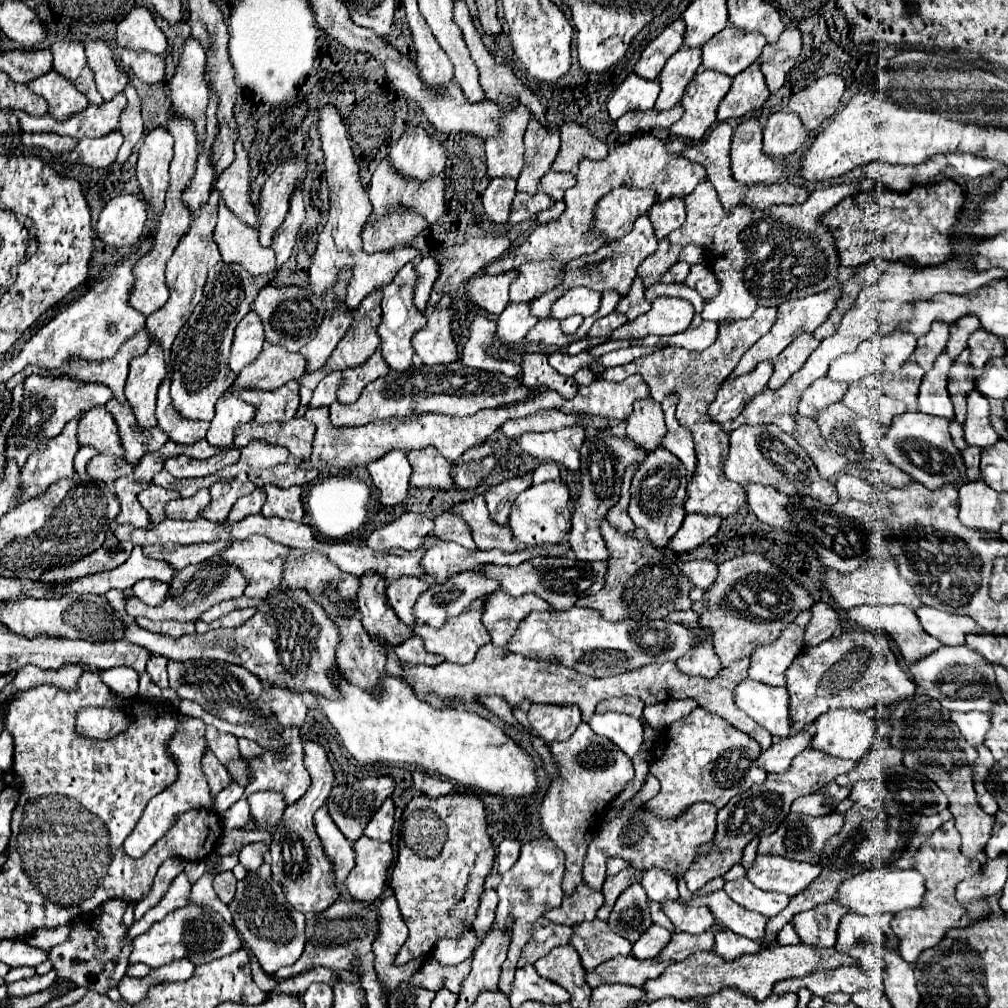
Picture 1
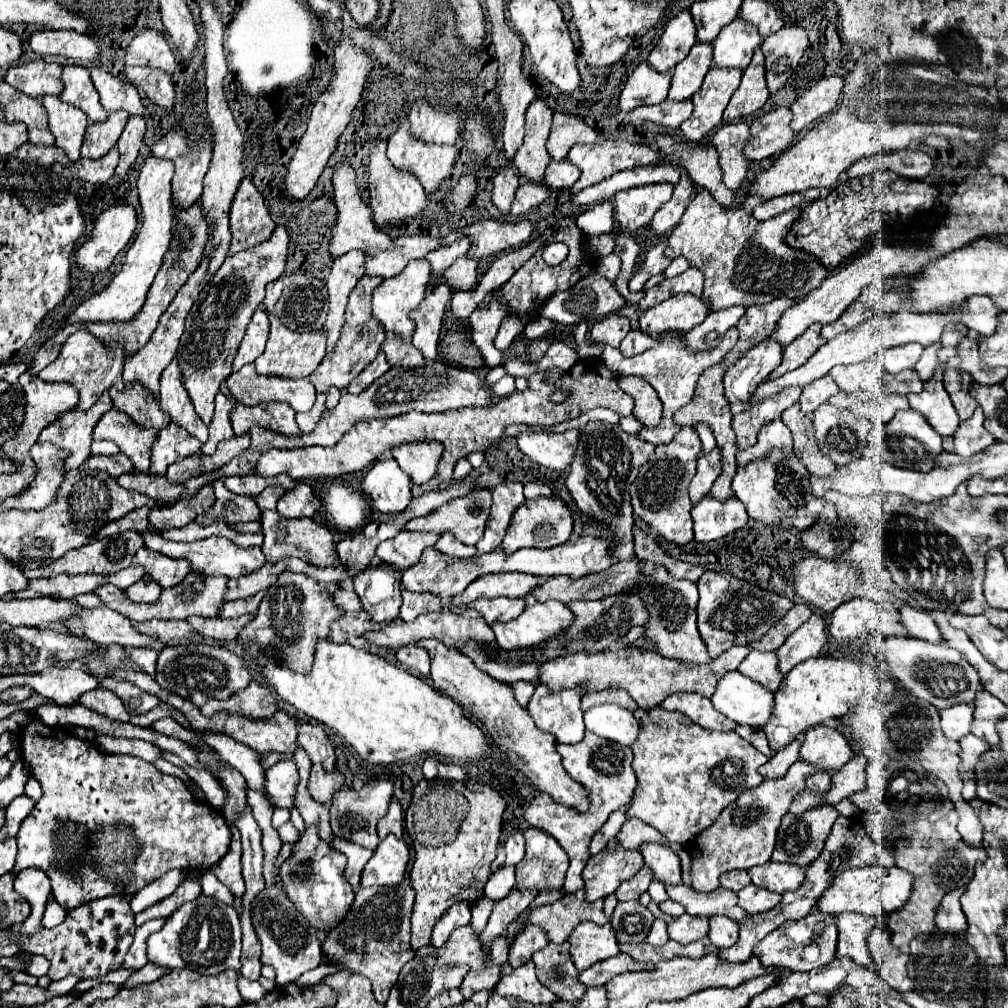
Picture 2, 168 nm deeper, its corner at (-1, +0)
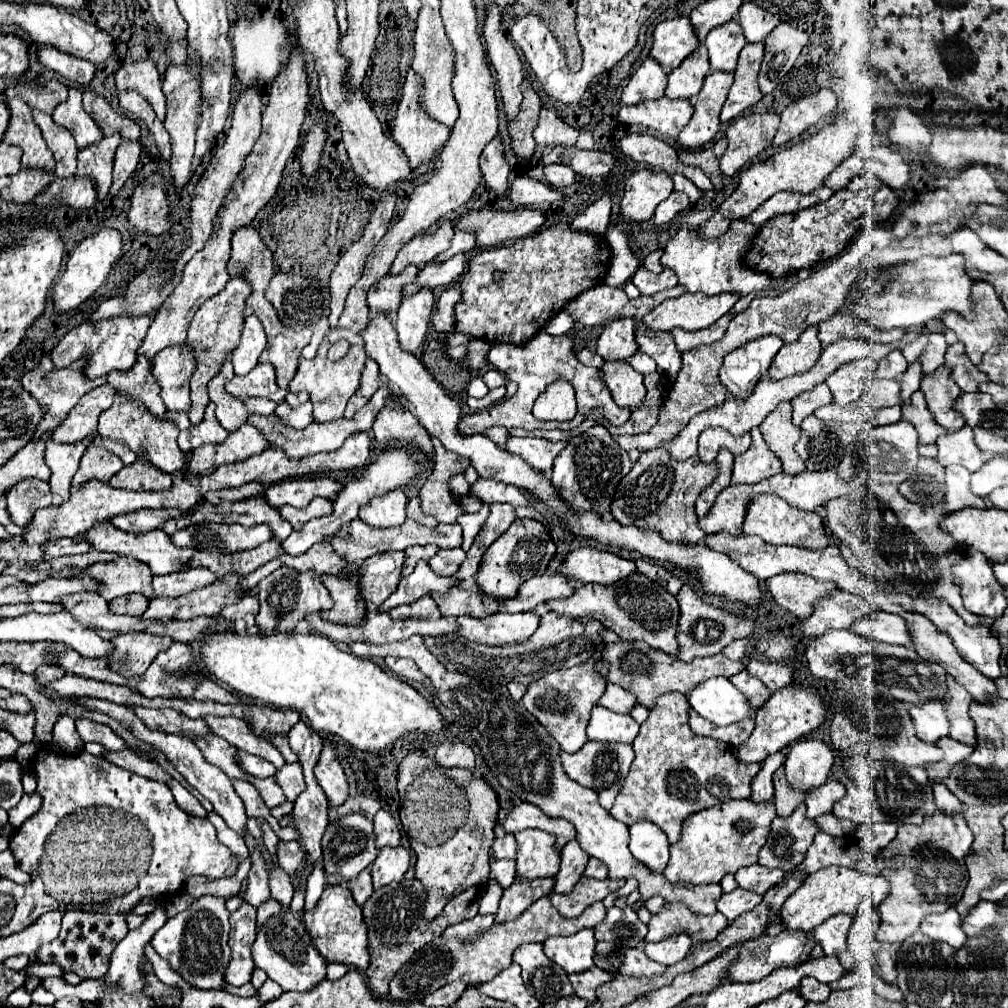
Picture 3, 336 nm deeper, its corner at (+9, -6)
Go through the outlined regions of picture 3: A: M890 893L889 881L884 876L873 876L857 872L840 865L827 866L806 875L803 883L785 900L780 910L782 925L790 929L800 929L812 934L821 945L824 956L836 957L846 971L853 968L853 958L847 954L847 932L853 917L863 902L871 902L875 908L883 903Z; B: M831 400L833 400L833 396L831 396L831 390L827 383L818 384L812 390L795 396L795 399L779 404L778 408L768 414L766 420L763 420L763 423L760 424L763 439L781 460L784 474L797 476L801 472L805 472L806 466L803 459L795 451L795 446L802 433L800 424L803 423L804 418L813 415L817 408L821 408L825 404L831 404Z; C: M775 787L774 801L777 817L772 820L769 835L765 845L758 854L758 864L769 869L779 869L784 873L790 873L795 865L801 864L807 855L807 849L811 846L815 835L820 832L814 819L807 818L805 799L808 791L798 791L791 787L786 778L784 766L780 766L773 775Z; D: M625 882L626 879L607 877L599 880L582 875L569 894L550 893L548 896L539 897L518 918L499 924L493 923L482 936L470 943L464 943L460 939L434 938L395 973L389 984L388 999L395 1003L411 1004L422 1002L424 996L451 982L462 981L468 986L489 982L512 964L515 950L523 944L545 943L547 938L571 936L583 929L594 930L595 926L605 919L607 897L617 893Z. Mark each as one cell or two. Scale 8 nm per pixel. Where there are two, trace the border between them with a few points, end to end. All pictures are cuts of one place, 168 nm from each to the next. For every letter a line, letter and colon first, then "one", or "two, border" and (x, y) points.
A: two, border (852, 917), (846, 913), (836, 913), (819, 923), (811, 933)
B: two, border (790, 400), (792, 407), (791, 419), (799, 425)
C: two, border (803, 803), (801, 802), (789, 815), (777, 816)
D: two, border (548, 896), (550, 903), (569, 918), (578, 915), (593, 902), (604, 902)

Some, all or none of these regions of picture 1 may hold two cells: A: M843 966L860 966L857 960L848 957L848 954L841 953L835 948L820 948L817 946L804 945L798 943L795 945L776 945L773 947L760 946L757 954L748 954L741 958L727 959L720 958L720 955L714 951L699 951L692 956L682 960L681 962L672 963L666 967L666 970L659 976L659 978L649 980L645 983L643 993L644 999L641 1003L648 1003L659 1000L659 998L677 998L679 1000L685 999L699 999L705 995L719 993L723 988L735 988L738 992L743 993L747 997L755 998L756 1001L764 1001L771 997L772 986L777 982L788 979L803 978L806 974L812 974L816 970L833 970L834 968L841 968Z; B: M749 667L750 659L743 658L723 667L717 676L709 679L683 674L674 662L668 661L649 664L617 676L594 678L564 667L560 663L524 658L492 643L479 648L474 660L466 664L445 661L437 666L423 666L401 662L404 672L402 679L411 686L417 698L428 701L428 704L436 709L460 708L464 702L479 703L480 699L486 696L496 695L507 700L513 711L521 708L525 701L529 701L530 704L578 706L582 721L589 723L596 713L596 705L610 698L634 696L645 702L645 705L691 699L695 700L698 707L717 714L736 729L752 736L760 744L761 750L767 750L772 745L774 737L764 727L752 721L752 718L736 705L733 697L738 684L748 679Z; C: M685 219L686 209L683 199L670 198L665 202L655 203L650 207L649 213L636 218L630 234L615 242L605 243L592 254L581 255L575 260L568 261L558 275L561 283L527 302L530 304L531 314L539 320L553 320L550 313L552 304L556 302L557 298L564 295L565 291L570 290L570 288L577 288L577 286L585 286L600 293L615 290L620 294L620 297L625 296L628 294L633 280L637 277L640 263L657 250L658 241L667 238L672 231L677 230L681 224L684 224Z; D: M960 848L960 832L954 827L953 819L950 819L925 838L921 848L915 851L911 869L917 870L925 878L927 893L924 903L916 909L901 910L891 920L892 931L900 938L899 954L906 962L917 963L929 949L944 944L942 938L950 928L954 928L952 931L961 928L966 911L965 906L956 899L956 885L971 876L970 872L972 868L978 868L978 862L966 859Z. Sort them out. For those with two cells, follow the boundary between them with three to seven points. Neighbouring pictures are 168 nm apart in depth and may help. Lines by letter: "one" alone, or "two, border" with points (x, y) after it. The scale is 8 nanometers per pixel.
A: one
B: one
C: two, border (649, 213), (648, 216), (653, 233), (659, 240)
D: one

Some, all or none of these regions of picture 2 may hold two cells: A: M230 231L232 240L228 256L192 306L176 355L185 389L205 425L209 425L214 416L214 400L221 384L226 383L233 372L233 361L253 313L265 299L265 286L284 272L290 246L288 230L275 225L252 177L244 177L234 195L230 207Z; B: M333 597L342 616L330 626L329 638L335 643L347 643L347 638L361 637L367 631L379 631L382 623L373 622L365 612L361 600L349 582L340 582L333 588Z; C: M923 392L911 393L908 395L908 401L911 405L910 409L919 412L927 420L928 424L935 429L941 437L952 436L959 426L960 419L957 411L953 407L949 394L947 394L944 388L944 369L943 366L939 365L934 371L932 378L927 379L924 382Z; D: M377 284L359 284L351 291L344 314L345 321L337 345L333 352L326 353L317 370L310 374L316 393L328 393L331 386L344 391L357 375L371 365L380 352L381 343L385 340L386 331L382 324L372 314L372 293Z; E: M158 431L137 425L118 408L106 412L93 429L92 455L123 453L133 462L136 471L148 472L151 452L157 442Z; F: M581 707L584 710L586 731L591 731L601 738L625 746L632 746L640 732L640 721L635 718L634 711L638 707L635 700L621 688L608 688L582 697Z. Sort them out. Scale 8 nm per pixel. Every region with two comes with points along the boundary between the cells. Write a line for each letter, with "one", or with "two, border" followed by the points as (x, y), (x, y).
A: two, border (276, 226), (269, 239), (228, 255)
B: one
C: one
D: one
E: two, border (94, 441), (96, 439), (112, 440), (119, 446), (121, 452)
F: two, border (584, 711), (593, 705), (605, 702), (613, 702), (633, 711)

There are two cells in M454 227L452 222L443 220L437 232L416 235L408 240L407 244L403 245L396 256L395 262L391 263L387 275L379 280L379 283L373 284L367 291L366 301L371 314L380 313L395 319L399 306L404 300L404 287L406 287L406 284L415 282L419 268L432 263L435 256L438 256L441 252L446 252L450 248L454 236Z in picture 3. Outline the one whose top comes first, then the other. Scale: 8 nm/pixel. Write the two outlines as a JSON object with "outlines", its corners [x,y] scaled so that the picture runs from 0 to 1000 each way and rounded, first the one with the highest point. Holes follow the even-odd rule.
{"outlines":[[[[438,219],[434,230],[423,233],[413,233],[396,248],[392,260],[388,261],[386,272],[393,273],[404,264],[412,263],[415,266],[429,261],[432,254],[442,250],[446,246],[450,234],[450,223],[446,219]]],[[[404,264],[398,271],[383,274],[370,282],[364,289],[363,299],[367,311],[377,311],[392,316],[396,304],[401,298],[400,287],[414,276],[415,264]]]]}

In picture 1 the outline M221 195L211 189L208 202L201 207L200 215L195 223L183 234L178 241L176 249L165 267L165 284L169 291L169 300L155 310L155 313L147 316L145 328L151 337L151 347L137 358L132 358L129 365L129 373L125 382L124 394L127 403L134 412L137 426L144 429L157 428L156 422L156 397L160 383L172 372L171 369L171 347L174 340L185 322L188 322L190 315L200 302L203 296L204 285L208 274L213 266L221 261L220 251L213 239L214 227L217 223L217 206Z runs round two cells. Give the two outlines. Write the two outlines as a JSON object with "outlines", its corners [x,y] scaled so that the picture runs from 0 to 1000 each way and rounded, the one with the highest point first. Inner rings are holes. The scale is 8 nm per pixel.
{"outlines":[[[[209,188],[206,200],[203,201],[202,205],[199,205],[198,213],[193,221],[188,225],[177,239],[175,247],[173,247],[170,256],[166,260],[166,265],[164,265],[164,282],[167,285],[168,298],[163,304],[154,308],[154,311],[146,313],[144,325],[150,334],[150,342],[155,341],[162,348],[167,372],[171,369],[171,341],[176,331],[184,323],[184,319],[188,316],[188,313],[196,300],[198,300],[208,267],[219,259],[216,243],[211,237],[211,229],[215,221],[215,204],[218,196],[219,193]]],[[[152,341],[144,351],[131,355],[123,391],[139,425],[157,424],[154,410],[155,391],[159,380],[166,373],[166,363],[159,343]]]]}

